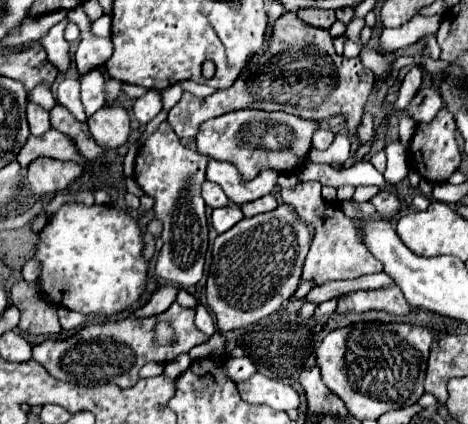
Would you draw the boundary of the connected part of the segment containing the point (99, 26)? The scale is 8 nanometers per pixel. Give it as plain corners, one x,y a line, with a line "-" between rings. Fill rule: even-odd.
101,16
99,20
95,20
91,24
91,32
95,36
101,36
101,38
109,38
111,36
111,16

